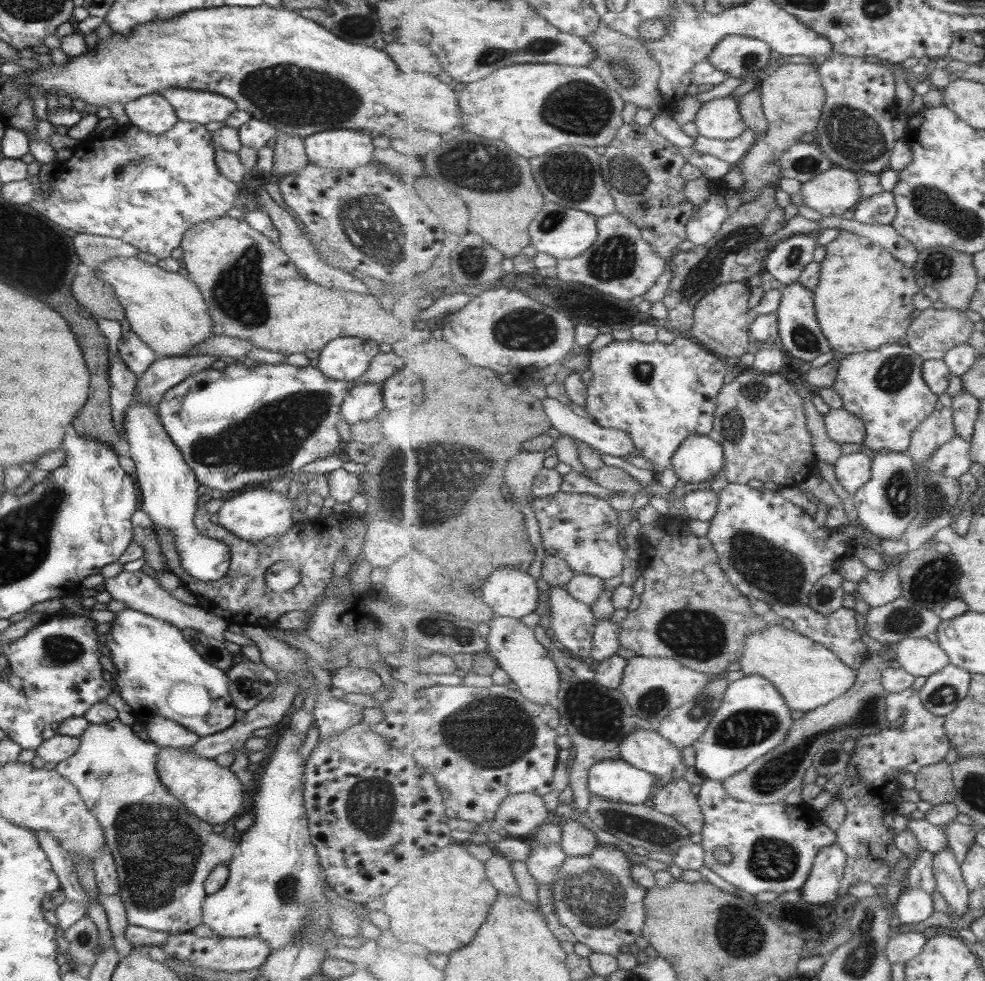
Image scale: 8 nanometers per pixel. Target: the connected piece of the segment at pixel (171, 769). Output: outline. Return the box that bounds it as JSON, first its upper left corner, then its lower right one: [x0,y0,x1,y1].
[156,748,243,828]

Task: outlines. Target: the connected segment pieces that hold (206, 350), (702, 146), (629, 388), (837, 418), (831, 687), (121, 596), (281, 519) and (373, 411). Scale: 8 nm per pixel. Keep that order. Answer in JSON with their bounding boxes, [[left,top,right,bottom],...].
[[184,335,255,360],[693,128,757,165],[588,338,731,474],[824,408,867,445],[739,617,858,714],[102,571,228,642],[217,489,291,542],[340,382,384,426]]

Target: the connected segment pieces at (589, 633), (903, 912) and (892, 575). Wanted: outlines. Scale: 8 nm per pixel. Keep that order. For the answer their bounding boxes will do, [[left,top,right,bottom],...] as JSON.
[[549,586,597,660],[895,887,935,924],[858,559,903,607]]

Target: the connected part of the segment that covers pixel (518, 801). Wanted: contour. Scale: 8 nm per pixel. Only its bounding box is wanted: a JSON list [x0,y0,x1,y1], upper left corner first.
[497,792,553,836]

